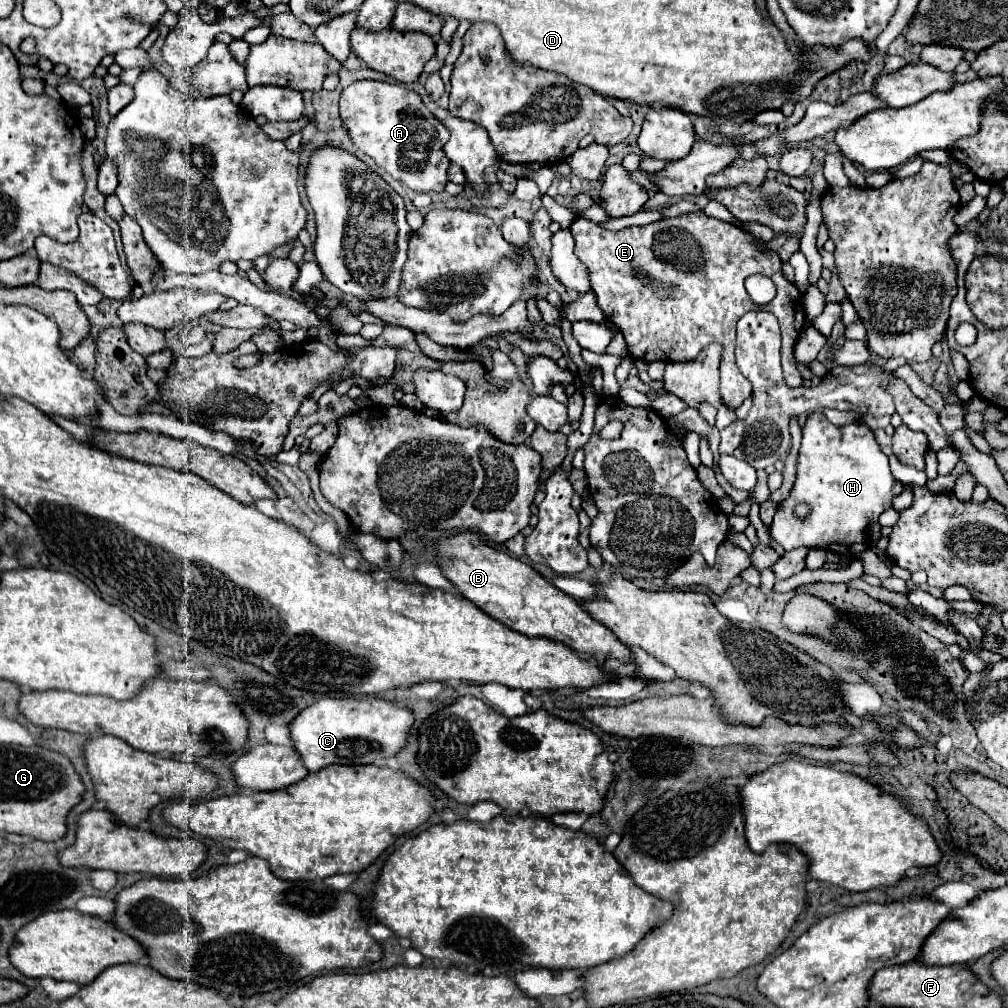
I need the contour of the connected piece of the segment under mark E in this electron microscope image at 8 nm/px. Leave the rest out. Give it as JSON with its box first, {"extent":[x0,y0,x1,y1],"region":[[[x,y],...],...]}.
{"extent":[570,212,806,410],"region":[[[704,212],[696,214],[684,214],[678,218],[662,218],[654,224],[648,226],[630,226],[618,232],[606,230],[600,224],[586,220],[582,216],[576,216],[570,232],[574,236],[576,248],[574,254],[588,266],[590,272],[590,286],[596,294],[596,300],[600,304],[600,310],[604,312],[606,320],[610,320],[614,326],[618,326],[626,338],[628,352],[634,360],[642,360],[646,364],[650,362],[692,362],[704,346],[710,342],[722,344],[722,356],[720,370],[722,370],[722,380],[720,380],[720,394],[724,406],[736,410],[752,392],[752,384],[748,384],[748,378],[740,374],[734,362],[734,336],[736,336],[736,322],[750,310],[760,310],[750,304],[750,296],[744,288],[744,280],[750,274],[764,274],[768,276],[776,288],[778,294],[772,300],[772,304],[764,306],[762,310],[772,310],[776,312],[776,318],[781,330],[781,364],[783,364],[783,375],[788,386],[802,386],[804,378],[800,370],[796,368],[796,358],[794,358],[794,344],[798,340],[798,334],[804,328],[806,322],[806,312],[804,312],[804,296],[802,292],[788,282],[782,272],[780,272],[780,258],[776,252],[760,252],[758,240],[750,234],[744,232],[742,228],[708,218]]]}

